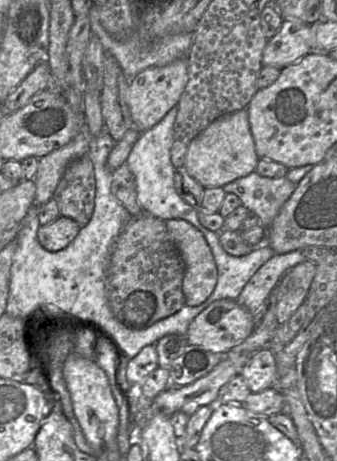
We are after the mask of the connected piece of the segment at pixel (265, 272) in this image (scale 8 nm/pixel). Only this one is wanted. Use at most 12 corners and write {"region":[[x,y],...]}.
{"region":[[300,251],[274,255],[235,301],[256,314],[282,276],[305,260]]}

